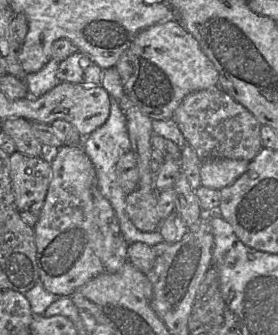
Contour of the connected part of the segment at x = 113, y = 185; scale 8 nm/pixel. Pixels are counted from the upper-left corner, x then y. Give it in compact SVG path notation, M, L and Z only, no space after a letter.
M110 96L110 114L106 122L95 129L88 136L84 137L82 148L90 158L96 171L96 184L102 195L110 202L119 221L123 238L128 244L143 242L149 246L154 246L164 241L159 230L154 232L143 232L135 227L126 212L127 194L123 191L117 180L116 164L119 158L131 150L131 143L127 131L126 117L119 106L119 102Z

